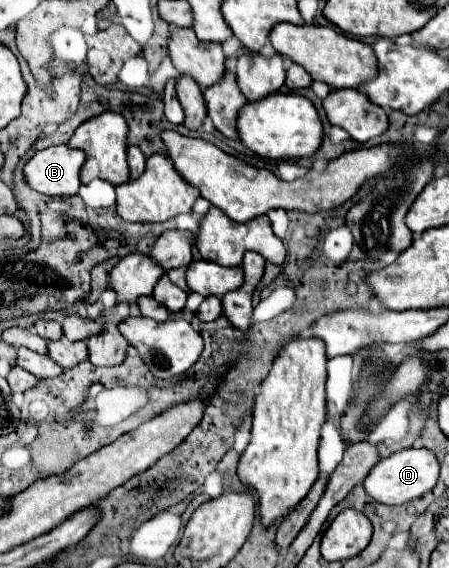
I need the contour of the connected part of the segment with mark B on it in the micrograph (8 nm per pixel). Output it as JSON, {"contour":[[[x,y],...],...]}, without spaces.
{"contour":[[[56,145],[36,151],[24,165],[26,183],[48,197],[72,197],[80,187],[80,169],[86,155],[68,145]]]}

